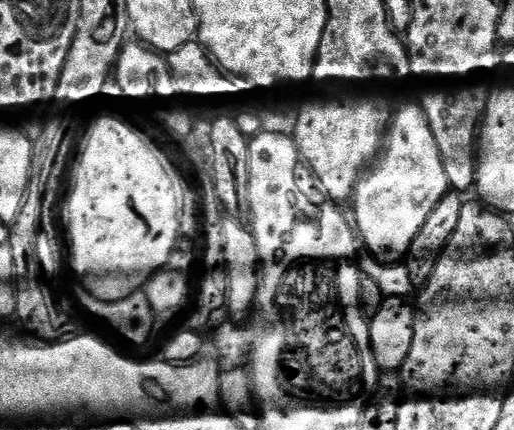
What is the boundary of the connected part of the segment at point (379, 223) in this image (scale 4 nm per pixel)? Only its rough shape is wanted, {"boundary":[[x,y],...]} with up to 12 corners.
{"boundary":[[420,104],[353,190],[360,244],[404,258],[450,188]]}

